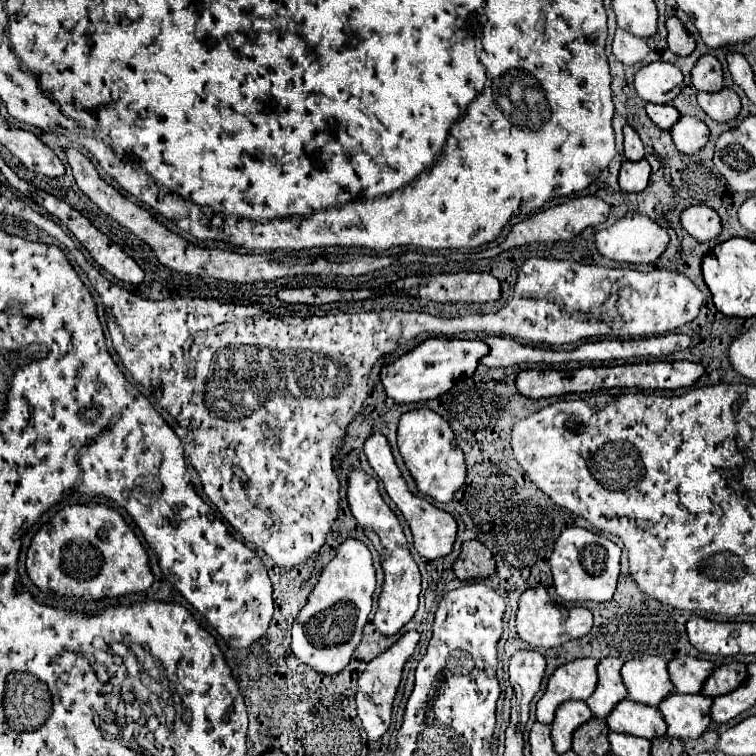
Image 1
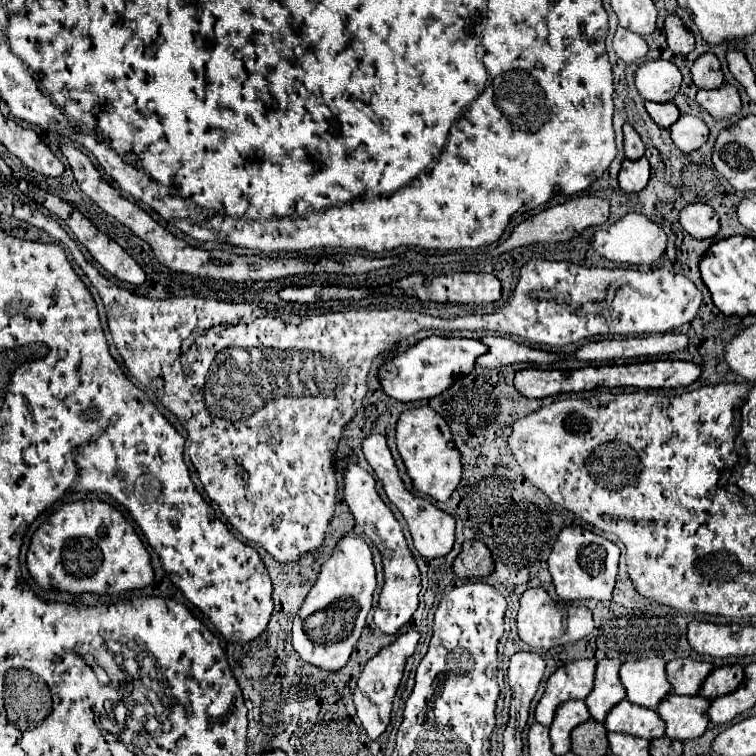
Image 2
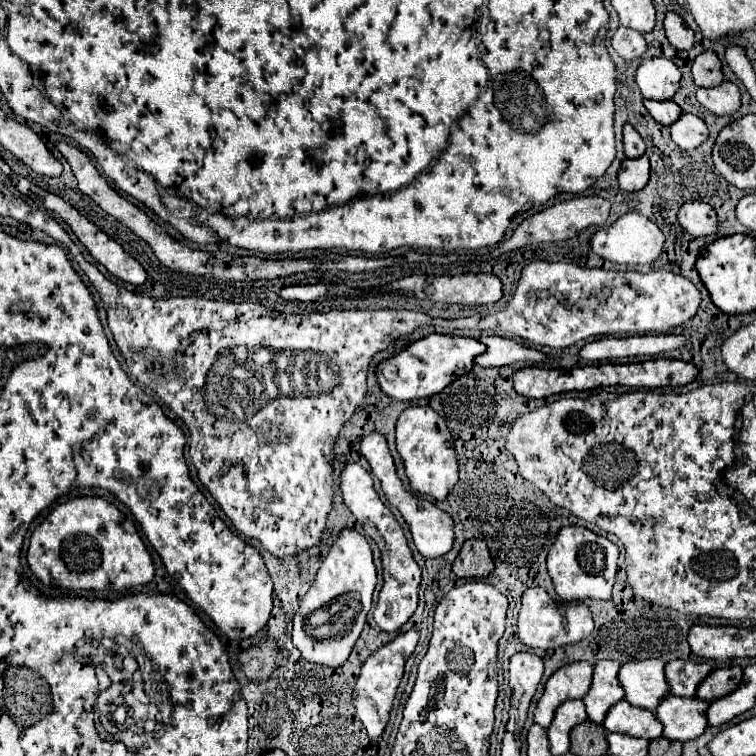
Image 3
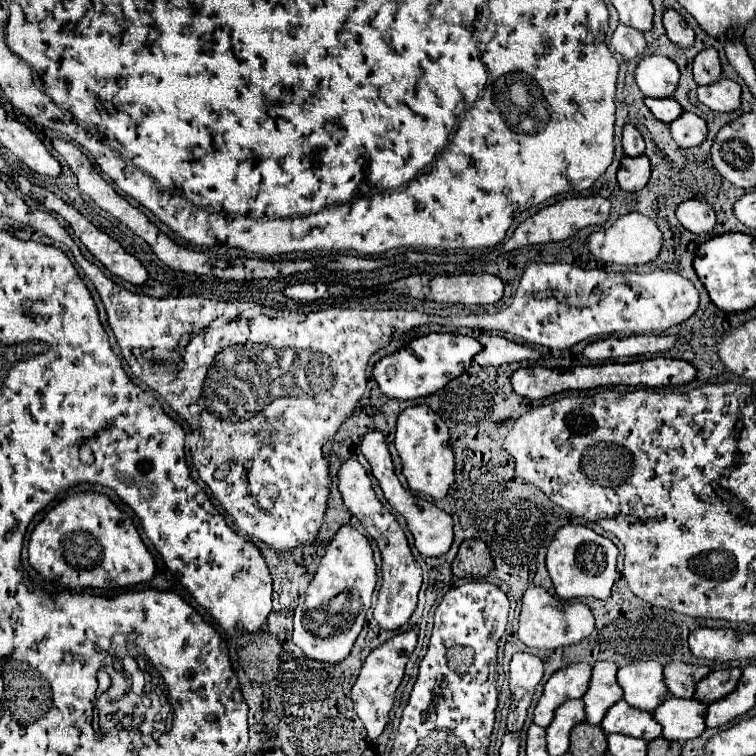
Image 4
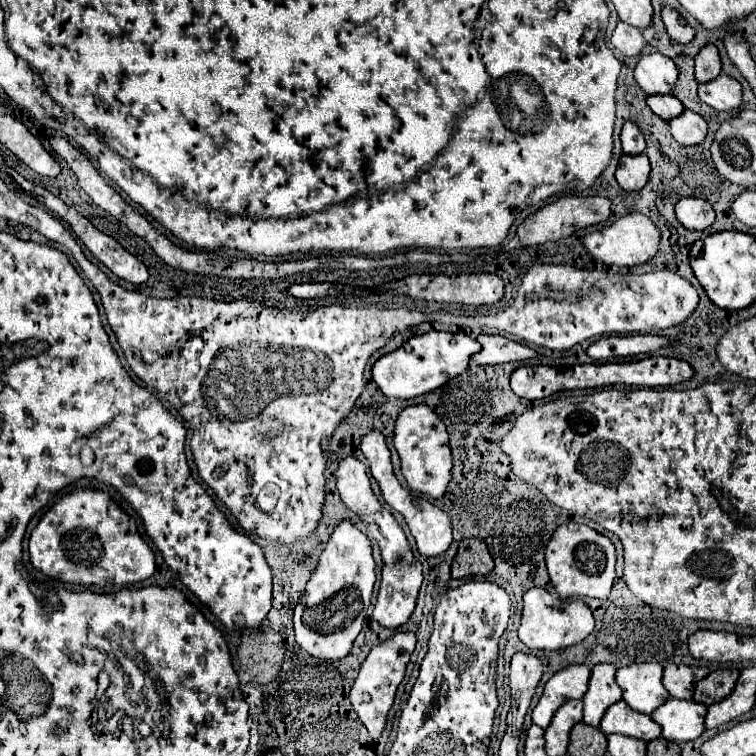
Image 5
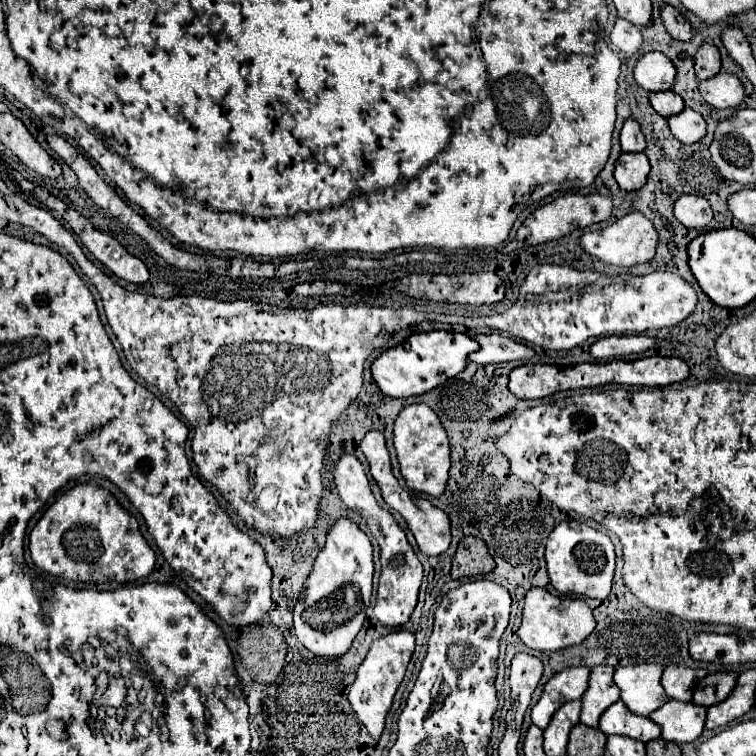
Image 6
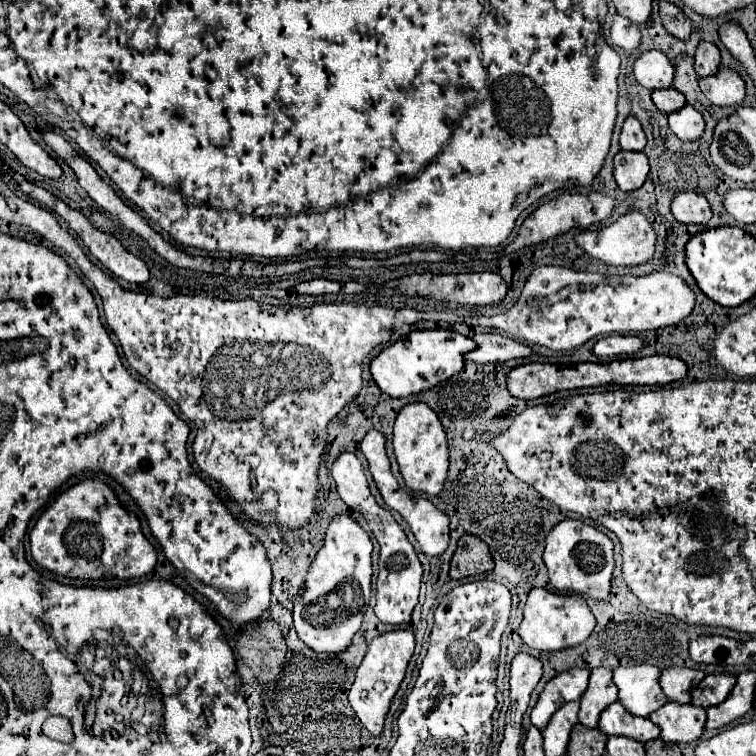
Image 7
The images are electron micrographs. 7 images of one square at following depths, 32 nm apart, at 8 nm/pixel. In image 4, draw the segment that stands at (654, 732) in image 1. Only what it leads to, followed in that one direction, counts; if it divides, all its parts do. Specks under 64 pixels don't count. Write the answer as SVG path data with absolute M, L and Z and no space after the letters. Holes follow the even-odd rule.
M620 700L612 708L608 708L608 712L606 712L600 726L606 734L618 732L618 734L642 738L642 740L648 740L648 742L656 740L662 732L658 722L652 720L652 714L634 710L624 700Z

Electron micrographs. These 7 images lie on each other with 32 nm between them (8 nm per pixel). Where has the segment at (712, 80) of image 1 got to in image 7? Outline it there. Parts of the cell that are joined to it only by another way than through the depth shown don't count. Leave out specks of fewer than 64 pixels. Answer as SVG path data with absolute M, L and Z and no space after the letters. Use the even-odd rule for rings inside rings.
M700 42L694 54L694 68L698 76L710 76L720 66L720 50L712 42Z

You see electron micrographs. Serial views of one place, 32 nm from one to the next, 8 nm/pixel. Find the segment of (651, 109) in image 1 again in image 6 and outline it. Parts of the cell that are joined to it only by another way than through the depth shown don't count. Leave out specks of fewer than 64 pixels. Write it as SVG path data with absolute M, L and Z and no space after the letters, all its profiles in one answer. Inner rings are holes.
M672 90L650 94L650 102L652 102L654 110L658 110L658 114L662 114L664 118L668 118L670 114L678 114L678 110L684 110L682 96L678 96Z

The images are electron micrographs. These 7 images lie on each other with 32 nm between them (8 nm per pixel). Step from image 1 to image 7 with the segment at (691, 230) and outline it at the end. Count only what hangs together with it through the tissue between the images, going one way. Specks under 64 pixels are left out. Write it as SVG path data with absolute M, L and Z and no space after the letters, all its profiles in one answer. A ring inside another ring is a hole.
M678 192L670 208L672 216L682 224L706 224L712 216L708 200L696 192Z

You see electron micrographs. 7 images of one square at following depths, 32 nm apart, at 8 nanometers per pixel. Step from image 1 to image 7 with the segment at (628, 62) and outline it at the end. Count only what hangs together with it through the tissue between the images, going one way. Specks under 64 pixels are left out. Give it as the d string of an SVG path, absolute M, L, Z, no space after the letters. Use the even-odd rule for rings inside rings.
M620 14L614 16L610 34L612 34L610 36L612 44L620 46L626 52L632 52L634 48L640 46L640 30L638 30L638 26L632 20L628 20L628 18L620 16Z

